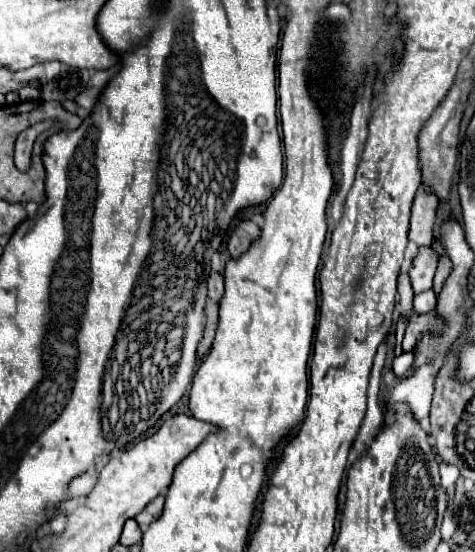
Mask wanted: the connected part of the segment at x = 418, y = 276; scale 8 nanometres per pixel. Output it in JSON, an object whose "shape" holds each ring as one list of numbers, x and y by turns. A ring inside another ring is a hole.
{"shape":[[430,245,418,249,418,255,414,257,410,271,408,271,414,293,422,293,422,291,432,289,432,279,436,273,438,259,440,259,440,255]]}

